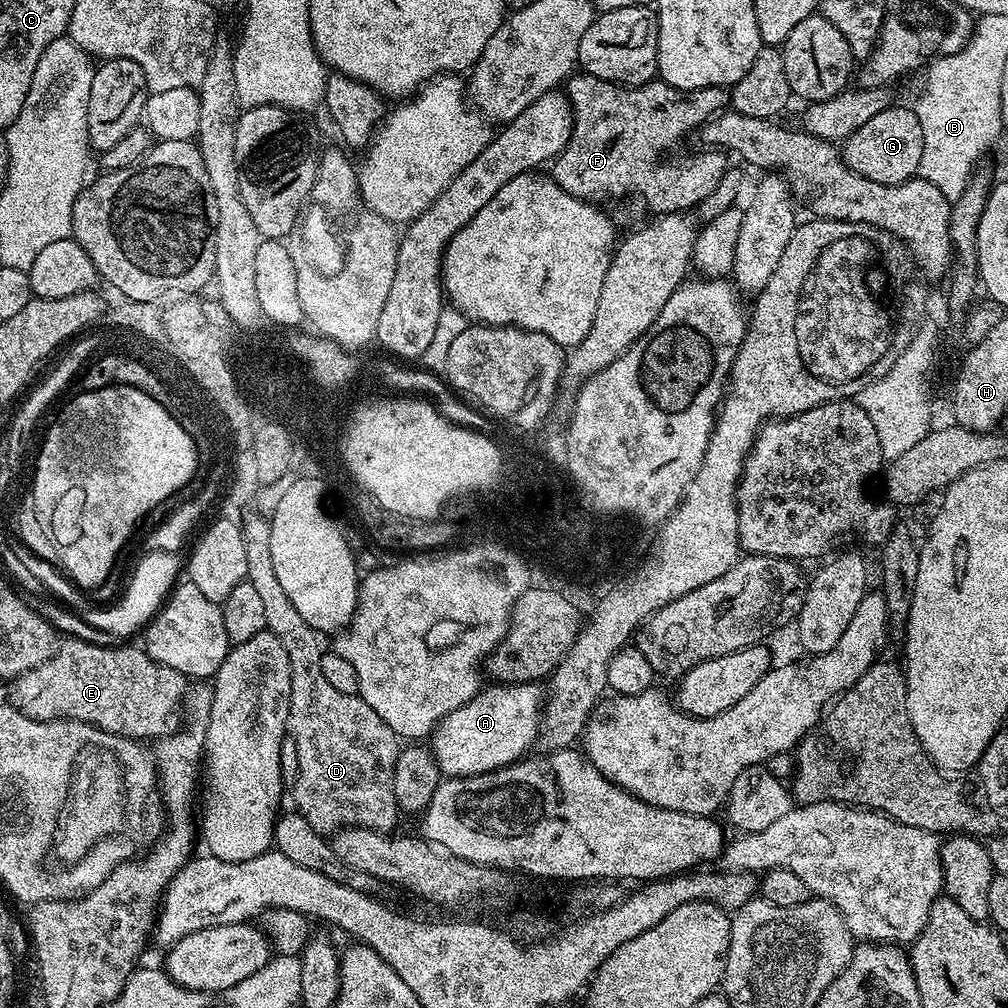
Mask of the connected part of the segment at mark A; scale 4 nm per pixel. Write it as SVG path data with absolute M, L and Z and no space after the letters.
M539 683L535 684L497 684L492 688L485 687L470 702L458 706L446 718L442 718L436 724L436 729L430 737L432 757L438 762L441 773L445 777L473 776L483 772L493 772L495 768L504 768L508 764L514 764L525 755L529 747L535 745L536 737L542 727L542 709L546 699L546 692Z

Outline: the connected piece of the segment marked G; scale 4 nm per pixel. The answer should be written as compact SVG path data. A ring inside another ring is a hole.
M893 106L874 114L870 122L858 126L842 144L842 163L850 170L870 178L870 182L901 184L913 179L922 162L922 126L911 107Z

